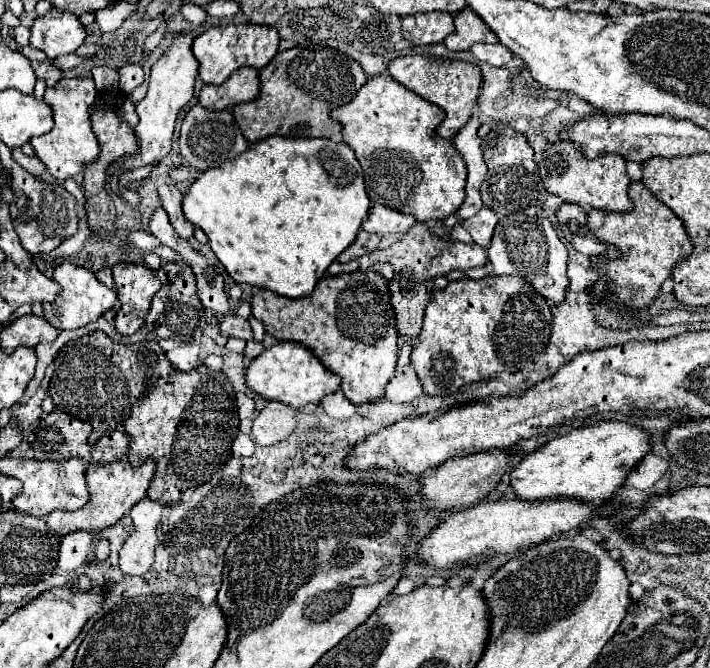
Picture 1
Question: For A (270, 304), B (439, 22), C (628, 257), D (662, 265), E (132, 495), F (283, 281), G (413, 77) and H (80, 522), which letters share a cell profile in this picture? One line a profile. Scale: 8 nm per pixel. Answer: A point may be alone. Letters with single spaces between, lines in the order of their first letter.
A
B
C D
E H
F
G

